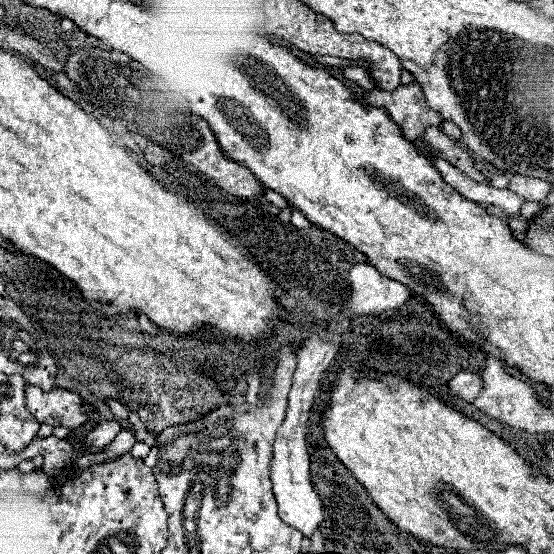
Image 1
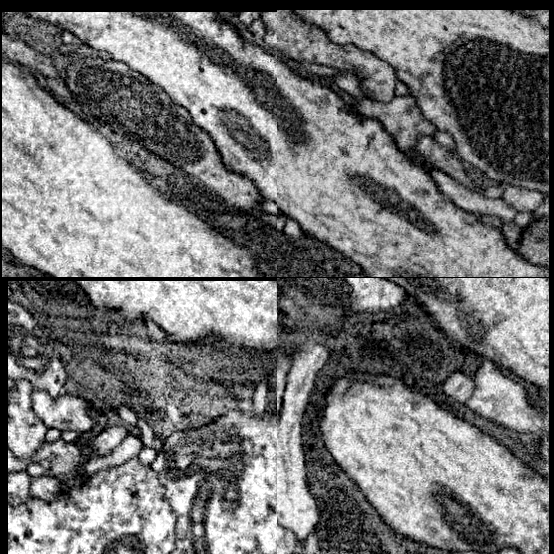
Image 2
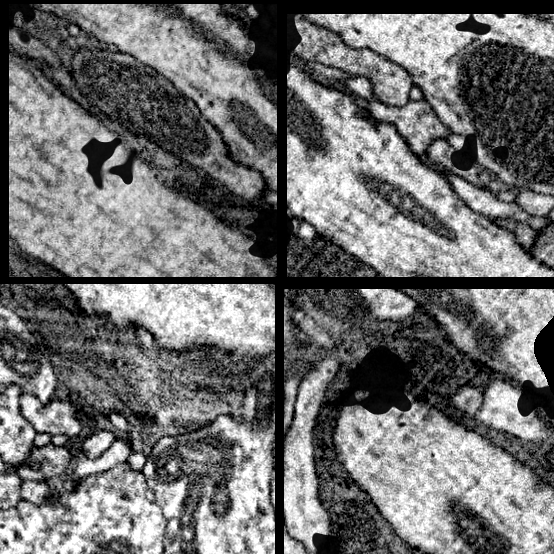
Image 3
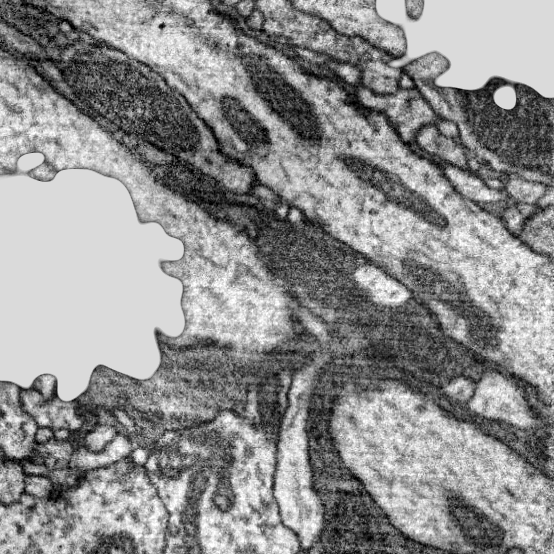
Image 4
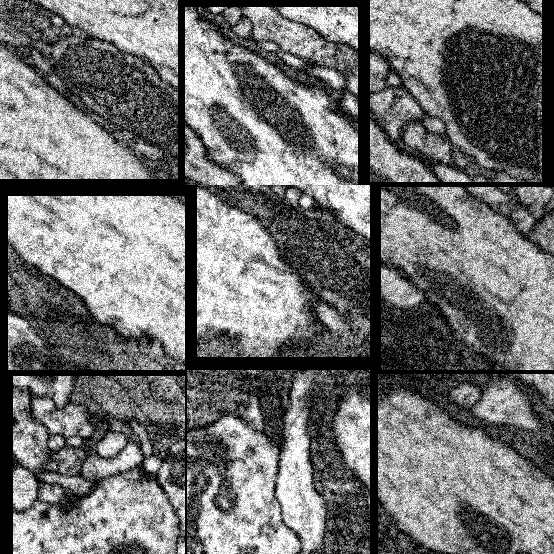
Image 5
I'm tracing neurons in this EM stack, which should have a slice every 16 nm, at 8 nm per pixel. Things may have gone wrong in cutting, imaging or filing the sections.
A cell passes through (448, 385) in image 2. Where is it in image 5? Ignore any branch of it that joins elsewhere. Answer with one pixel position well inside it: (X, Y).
(465, 395)

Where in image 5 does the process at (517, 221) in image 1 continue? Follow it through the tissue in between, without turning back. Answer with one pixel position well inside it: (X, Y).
(523, 220)

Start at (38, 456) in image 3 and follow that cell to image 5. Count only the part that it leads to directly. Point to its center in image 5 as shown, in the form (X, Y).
(70, 459)

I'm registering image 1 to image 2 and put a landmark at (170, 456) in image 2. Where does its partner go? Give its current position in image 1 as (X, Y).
(162, 452)

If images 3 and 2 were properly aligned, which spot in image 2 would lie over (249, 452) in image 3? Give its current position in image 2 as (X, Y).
(260, 449)

